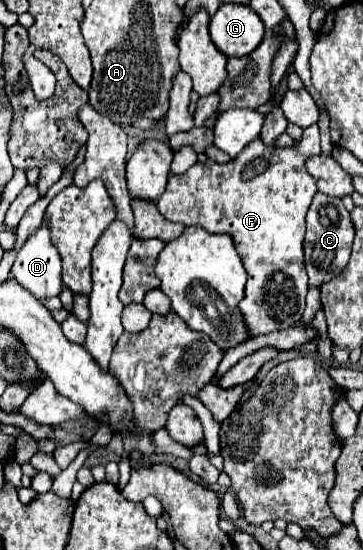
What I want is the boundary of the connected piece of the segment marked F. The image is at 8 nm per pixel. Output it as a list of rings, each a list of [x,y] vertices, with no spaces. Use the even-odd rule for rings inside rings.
[[[311,125],[303,131],[303,137],[297,141],[299,145],[295,147],[287,147],[287,149],[267,149],[259,139],[255,139],[253,143],[249,143],[237,157],[233,157],[229,163],[225,165],[219,165],[215,161],[205,161],[205,163],[195,163],[193,167],[189,167],[183,175],[169,175],[169,181],[167,181],[167,187],[165,191],[161,193],[161,197],[157,199],[157,207],[159,211],[163,213],[163,217],[167,217],[169,221],[175,221],[175,223],[183,223],[183,225],[197,225],[197,227],[203,227],[207,229],[209,233],[225,233],[233,239],[239,255],[243,257],[243,263],[245,263],[245,269],[247,269],[247,287],[245,287],[245,297],[239,301],[239,311],[245,319],[245,327],[247,327],[247,333],[249,337],[257,337],[257,335],[267,335],[267,333],[273,333],[273,331],[279,331],[279,329],[285,329],[289,325],[295,325],[295,321],[301,319],[303,311],[305,311],[305,295],[307,295],[307,289],[309,289],[309,279],[307,279],[307,271],[305,271],[305,263],[303,263],[303,237],[305,237],[305,215],[309,211],[309,205],[311,205],[311,199],[317,191],[315,187],[315,181],[311,179],[311,175],[307,175],[305,171],[305,159],[311,157],[311,155],[319,155],[321,149],[319,149],[319,127],[317,125]]]

